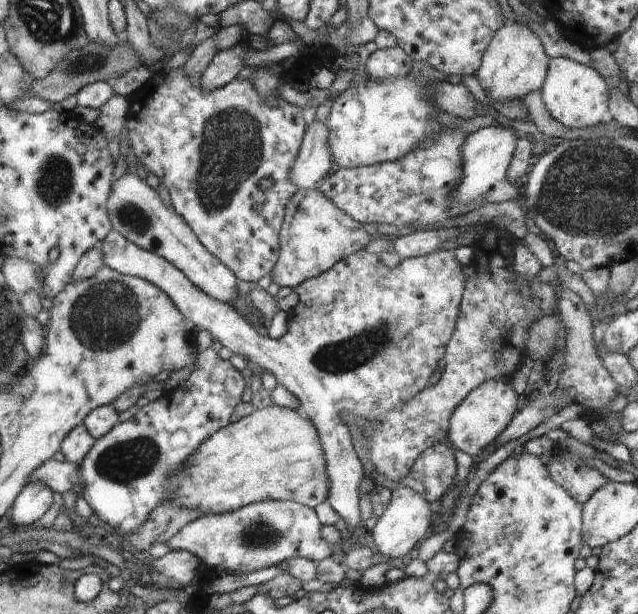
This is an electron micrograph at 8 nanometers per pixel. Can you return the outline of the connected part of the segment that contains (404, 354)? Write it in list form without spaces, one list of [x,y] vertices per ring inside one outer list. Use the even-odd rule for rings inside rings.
[[[111,230],[108,237],[100,241],[97,248],[103,253],[103,265],[123,275],[149,280],[165,292],[173,303],[194,325],[194,331],[205,331],[227,347],[234,355],[255,362],[255,366],[275,375],[277,384],[283,385],[293,393],[301,405],[301,412],[317,428],[321,447],[325,456],[325,471],[329,490],[329,505],[337,511],[342,520],[344,531],[360,530],[359,486],[365,477],[363,465],[353,448],[350,432],[340,420],[339,413],[347,411],[356,418],[367,421],[379,421],[389,411],[397,409],[401,403],[421,394],[430,384],[429,377],[445,355],[449,339],[455,331],[457,318],[460,317],[460,303],[463,297],[465,275],[459,263],[453,257],[453,251],[434,251],[423,257],[401,260],[396,267],[390,268],[381,261],[379,254],[357,251],[347,259],[341,259],[331,270],[317,277],[305,280],[292,291],[299,297],[298,303],[288,316],[286,333],[279,338],[269,338],[244,318],[235,306],[217,301],[207,295],[180,268],[153,250],[145,250]]]

